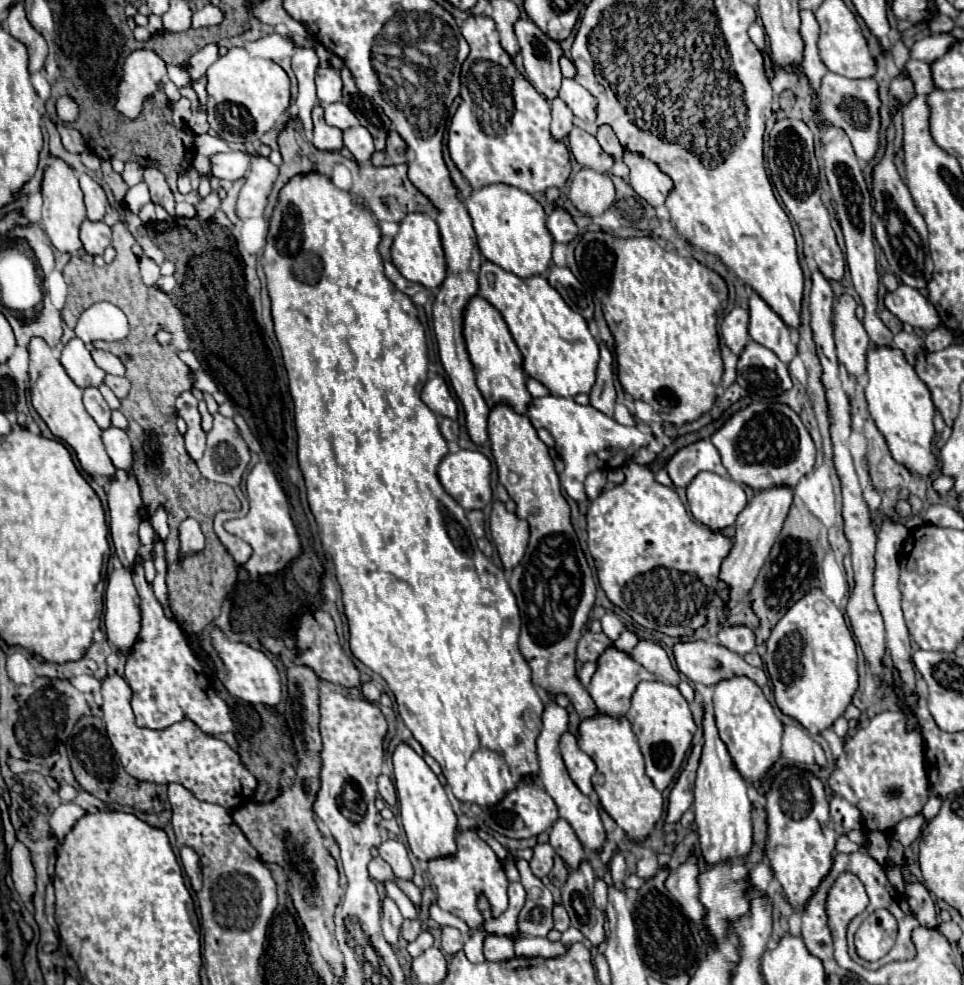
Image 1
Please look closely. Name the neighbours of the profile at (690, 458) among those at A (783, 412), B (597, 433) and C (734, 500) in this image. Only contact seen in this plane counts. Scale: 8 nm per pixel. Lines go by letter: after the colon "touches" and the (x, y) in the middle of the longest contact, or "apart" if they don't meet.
A: touches (720, 457)
B: apart
C: touches (707, 471)

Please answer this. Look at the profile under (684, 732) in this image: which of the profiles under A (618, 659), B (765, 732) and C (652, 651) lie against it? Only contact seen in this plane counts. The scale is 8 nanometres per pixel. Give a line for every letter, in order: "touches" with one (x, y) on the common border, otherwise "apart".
A: touches (635, 689)
B: apart
C: touches (668, 683)

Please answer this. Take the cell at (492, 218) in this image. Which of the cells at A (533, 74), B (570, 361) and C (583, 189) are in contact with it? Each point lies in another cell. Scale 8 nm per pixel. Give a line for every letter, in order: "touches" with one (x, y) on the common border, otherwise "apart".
A: apart
B: touches (512, 272)
C: apart

